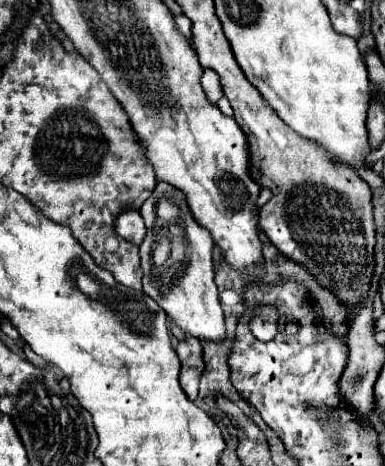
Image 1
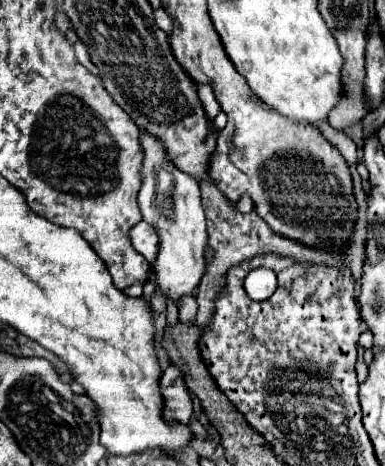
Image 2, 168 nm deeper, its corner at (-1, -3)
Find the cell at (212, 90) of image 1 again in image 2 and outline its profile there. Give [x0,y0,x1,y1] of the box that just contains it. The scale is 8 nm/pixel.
[198,86,220,118]

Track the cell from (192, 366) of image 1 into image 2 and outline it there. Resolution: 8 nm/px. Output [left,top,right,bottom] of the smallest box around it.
[160,366,192,424]

